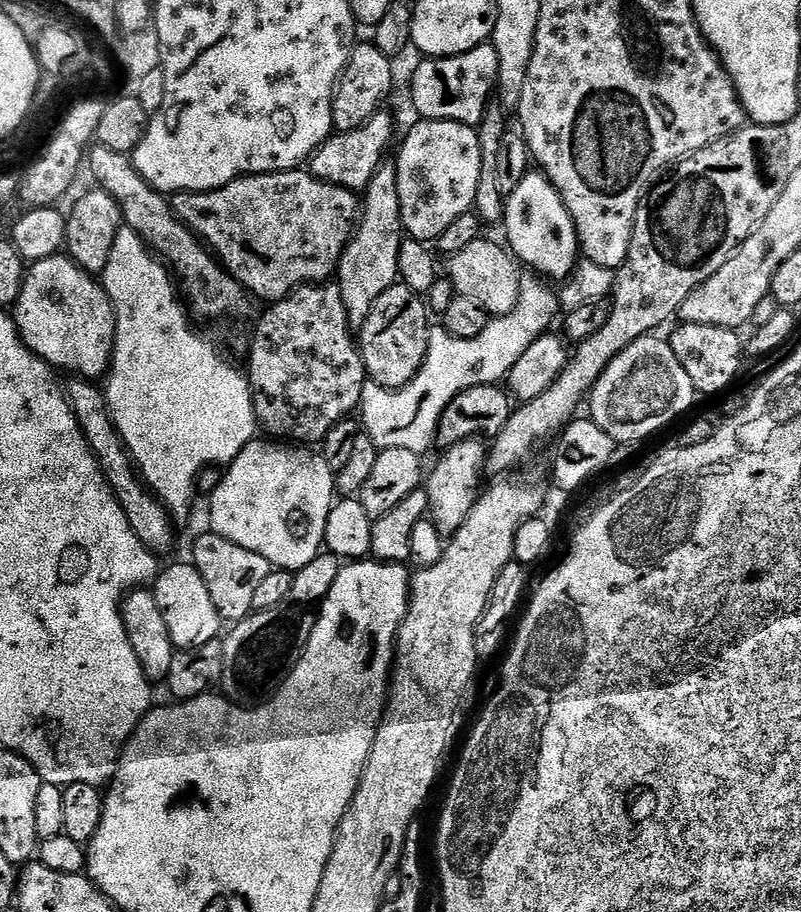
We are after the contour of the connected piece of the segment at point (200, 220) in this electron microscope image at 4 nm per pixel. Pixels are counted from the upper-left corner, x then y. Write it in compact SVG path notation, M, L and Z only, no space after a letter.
M308 170L295 172L271 172L265 176L242 176L226 186L216 188L212 192L178 192L171 197L170 203L176 217L194 233L215 255L218 257L224 269L241 284L245 293L257 296L263 302L275 302L283 296L289 296L295 292L301 284L318 284L328 282L335 277L336 269L340 266L340 255L344 253L344 247L348 244L348 237L353 231L358 220L358 196L355 192L341 188L339 184L327 184L325 180L319 180Z

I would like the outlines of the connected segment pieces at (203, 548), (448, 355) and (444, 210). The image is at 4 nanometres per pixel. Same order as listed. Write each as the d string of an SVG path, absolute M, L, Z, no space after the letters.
M205 530L193 542L190 560L196 565L198 574L202 574L202 582L206 582L206 590L210 590L210 602L214 602L214 610L218 610L224 622L243 622L253 615L257 607L254 593L266 574L274 571L262 554L254 554L254 550L246 550L246 546L238 546L211 530Z
M521 279L520 293L516 305L505 316L489 319L488 324L474 338L463 340L447 334L429 335L428 353L422 362L415 378L401 388L383 388L371 382L365 383L364 393L360 396L358 416L364 419L363 431L374 442L377 450L381 448L401 448L427 454L436 444L436 429L434 425L440 421L442 410L460 392L470 390L483 384L499 385L508 375L508 371L526 354L526 350L538 337L545 335L552 324L552 319L558 316L557 293L547 288L549 285L543 279Z
M421 119L419 123L405 134L404 141L400 144L400 153L394 157L400 221L404 224L405 233L411 239L436 242L456 219L473 211L478 194L478 182L482 174L480 133L471 124L459 124L453 120Z

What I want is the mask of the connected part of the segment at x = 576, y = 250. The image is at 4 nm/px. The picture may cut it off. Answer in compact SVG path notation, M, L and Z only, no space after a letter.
M529 170L518 182L516 189L507 193L503 228L508 235L506 244L511 255L521 265L524 263L526 267L533 268L537 277L564 282L574 271L581 255L580 244L576 241L576 227L562 198L556 193L556 187L543 172Z

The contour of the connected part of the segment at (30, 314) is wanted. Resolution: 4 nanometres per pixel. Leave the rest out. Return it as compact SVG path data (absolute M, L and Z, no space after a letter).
M96 278L80 279L84 280L27 279L14 305L14 319L24 345L53 369L96 382L112 363L116 315L103 283Z

